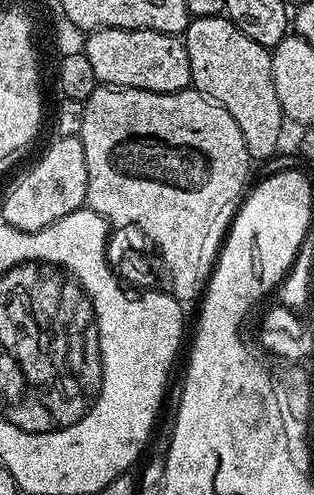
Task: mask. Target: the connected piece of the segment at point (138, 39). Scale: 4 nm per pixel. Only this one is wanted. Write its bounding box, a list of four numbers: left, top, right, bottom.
[84,28,191,94]

